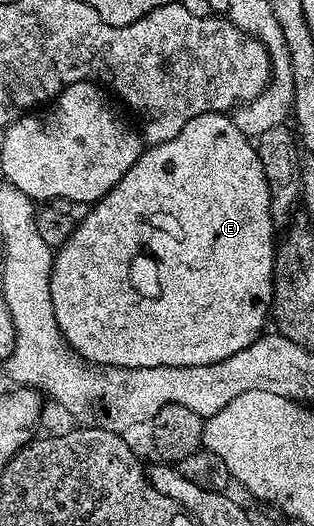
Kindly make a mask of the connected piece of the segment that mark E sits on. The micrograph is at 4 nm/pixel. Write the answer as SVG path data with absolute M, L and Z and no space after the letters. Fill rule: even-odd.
M226 113L202 114L201 116L193 116L193 120L189 120L189 124L185 124L185 128L181 128L181 132L177 132L177 136L173 136L173 140L165 140L156 146L148 145L143 153L139 155L139 159L133 164L133 168L129 168L129 172L125 172L125 176L121 176L121 180L111 189L104 198L99 199L84 213L80 218L77 228L73 232L73 236L69 236L69 240L64 246L58 247L57 253L54 255L51 263L51 283L49 284L49 292L53 300L53 316L57 316L57 324L63 333L63 339L66 340L68 347L80 358L88 363L94 364L99 368L118 368L121 370L132 370L133 368L157 368L158 366L200 366L201 364L213 364L225 360L229 356L233 356L233 352L241 352L241 348L247 348L249 344L253 344L264 333L266 324L269 322L271 313L271 299L275 296L275 251L277 249L277 227L271 221L271 197L269 196L269 184L265 180L265 168L261 168L261 160L259 159L258 149L253 145L252 139L248 138L237 128L234 117L228 116Z

